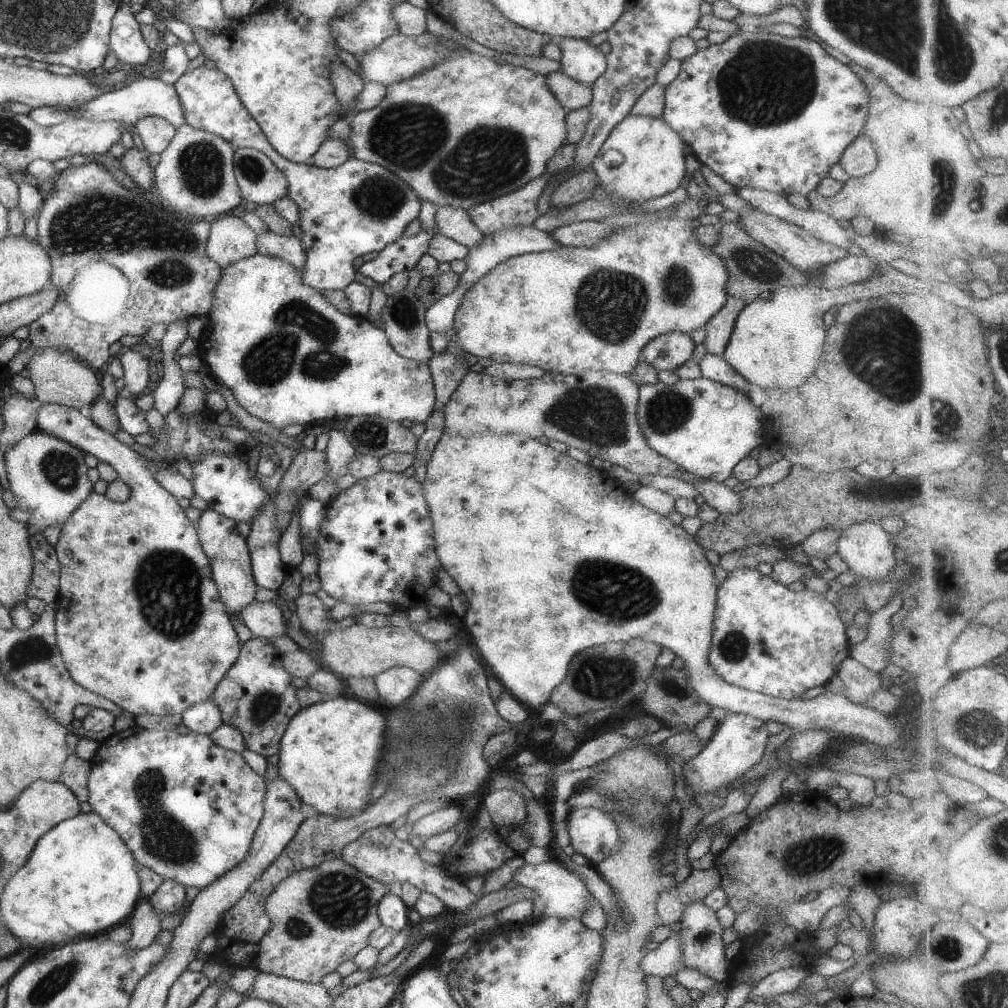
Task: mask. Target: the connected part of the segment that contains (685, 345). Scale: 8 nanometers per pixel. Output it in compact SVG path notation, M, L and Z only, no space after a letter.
M673 330L649 340L639 356L656 371L672 371L690 358L693 348L695 343L689 333Z

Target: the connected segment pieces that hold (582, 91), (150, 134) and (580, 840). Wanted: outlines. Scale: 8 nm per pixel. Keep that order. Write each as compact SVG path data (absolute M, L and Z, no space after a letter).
M549 72L545 75L545 82L553 97L561 104L566 113L585 108L591 101L590 87L583 83L567 78L561 72Z
M153 116L137 120L133 125L133 131L139 136L144 151L149 155L159 155L163 152L176 132L169 122Z
M593 807L572 808L566 814L566 831L569 842L575 852L584 856L592 866L605 860L609 854L615 854L619 848L619 832L611 814Z

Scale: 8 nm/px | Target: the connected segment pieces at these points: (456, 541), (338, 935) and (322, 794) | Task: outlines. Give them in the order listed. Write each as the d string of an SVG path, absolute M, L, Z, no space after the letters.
M442 432L427 462L425 477L421 486L431 519L431 540L433 540L437 560L442 569L453 578L467 601L463 626L467 628L466 633L470 636L471 644L475 645L483 658L485 670L491 673L493 678L525 708L527 706L537 708L537 706L543 706L548 702L549 694L553 688L563 680L566 668L569 666L569 660L584 648L619 641L627 642L629 639L644 639L662 648L669 648L673 652L673 656L680 658L683 662L683 670L687 672L685 678L687 678L693 694L701 702L709 704L710 709L718 708L731 713L747 714L758 720L763 720L765 723L779 722L781 725L791 728L793 734L803 732L803 730L833 730L837 735L857 736L857 738L863 738L867 743L873 743L881 748L898 749L899 745L903 744L903 732L895 732L890 726L890 719L882 716L874 709L849 703L843 695L839 696L839 694L824 690L823 693L811 698L811 700L777 699L732 686L727 684L721 676L718 676L709 663L717 581L713 576L711 566L705 559L703 550L695 542L694 536L689 536L683 528L672 524L666 516L661 516L641 506L628 491L621 488L620 483L610 478L604 470L601 471L592 468L589 464L577 462L567 454L557 452L549 446L541 444L537 439L529 438L526 435L514 434L513 432L503 435L482 433L463 438L463 436L453 436Z
M337 858L289 874L265 900L263 908L270 924L258 943L256 970L319 984L325 974L367 946L369 934L381 925L377 902L387 893L385 884Z
M339 695L311 704L307 708L300 708L287 723L287 728L280 738L277 774L297 792L302 803L313 806L321 815L351 817L361 806L369 802L375 764L379 748L383 744L383 730L385 730L383 716L352 695L348 697Z

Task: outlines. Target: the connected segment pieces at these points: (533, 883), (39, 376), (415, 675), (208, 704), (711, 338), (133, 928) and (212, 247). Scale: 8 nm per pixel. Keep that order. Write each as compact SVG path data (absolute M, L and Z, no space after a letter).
M554 857L536 865L524 863L521 868L513 872L511 881L521 887L529 888L535 894L530 917L532 922L549 917L580 921L582 914L589 908L587 897L591 894L587 890L587 884Z
M37 347L35 354L25 364L27 378L33 383L34 397L40 404L55 403L74 409L88 407L102 394L101 382L95 378L95 370L79 364L71 354L54 348Z
M393 666L373 676L377 692L375 702L380 706L390 709L401 704L403 700L412 695L423 675L405 666Z
M211 698L191 704L182 712L182 729L199 734L209 734L221 723L221 712Z
M727 296L726 301L709 317L709 320L704 324L705 338L702 341L706 348L706 352L711 355L721 355L727 341L733 323L739 311L747 303L737 297Z
M139 898L128 919L130 938L127 940L127 946L129 948L145 948L161 931L159 922L148 898Z
M217 217L211 221L205 254L219 270L256 253L256 235L241 218Z

